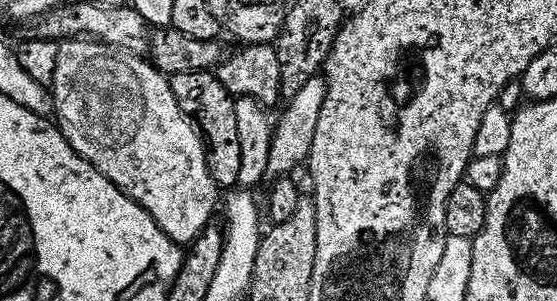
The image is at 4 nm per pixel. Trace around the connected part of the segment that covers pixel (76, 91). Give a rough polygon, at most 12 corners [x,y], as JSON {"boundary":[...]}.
{"boundary":[[60,42],[54,121],[177,244],[218,206],[147,57]]}

